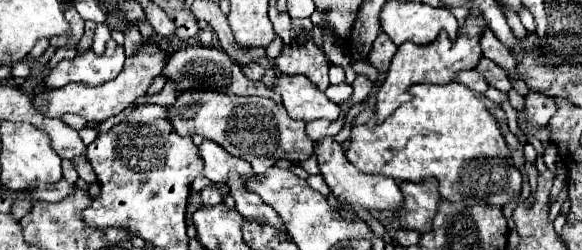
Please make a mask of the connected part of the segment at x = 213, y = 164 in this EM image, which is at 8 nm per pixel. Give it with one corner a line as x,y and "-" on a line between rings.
204,140
200,144
200,156
204,158
204,176
214,184
226,184
230,172
236,172
240,176
252,174
252,166
246,160
226,154
226,150
214,142

